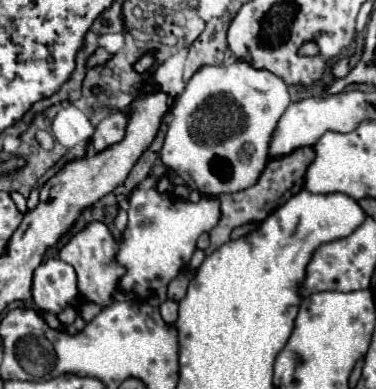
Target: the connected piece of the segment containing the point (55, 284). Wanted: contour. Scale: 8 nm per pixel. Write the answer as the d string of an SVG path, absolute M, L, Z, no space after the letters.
M60 259L42 263L34 271L32 297L40 309L52 313L60 313L70 303L76 303L78 285L74 269Z

